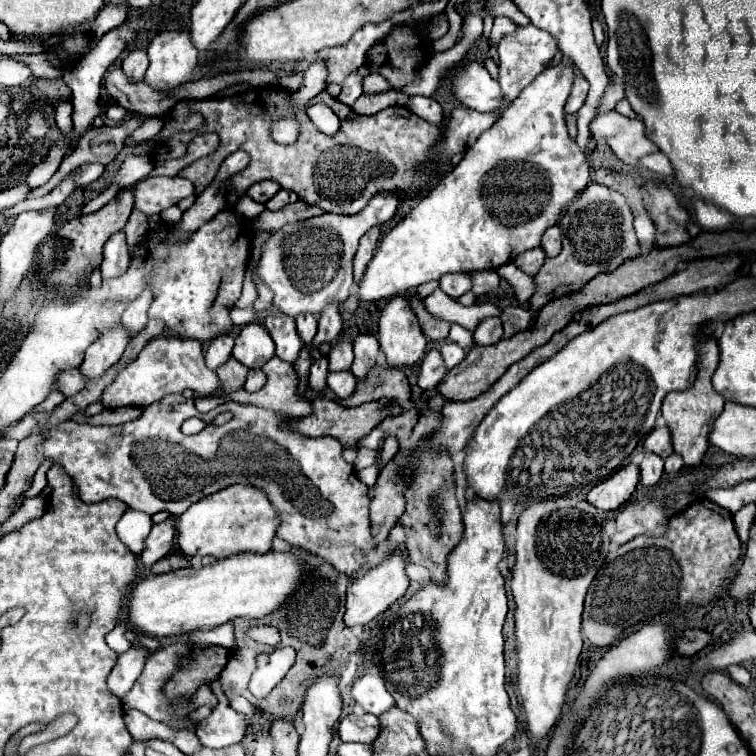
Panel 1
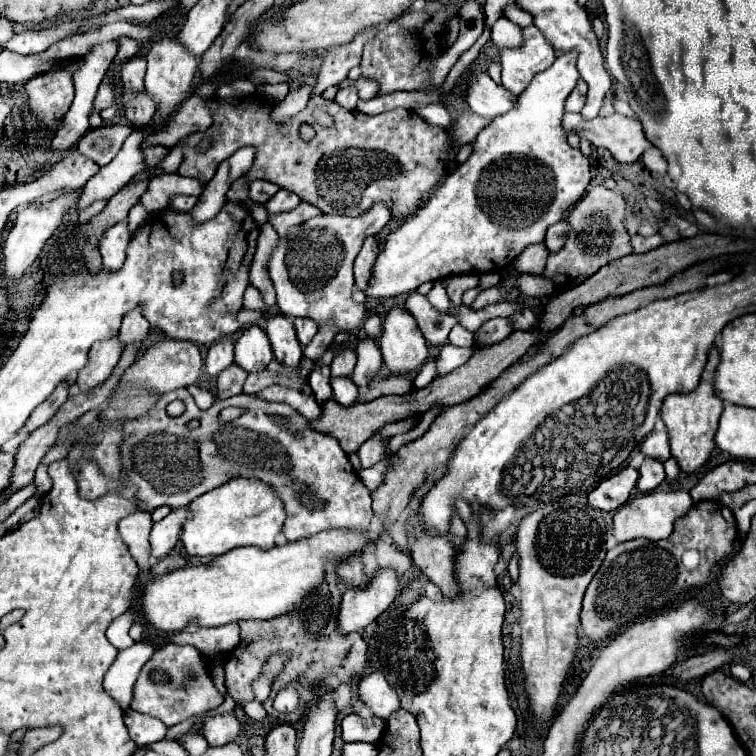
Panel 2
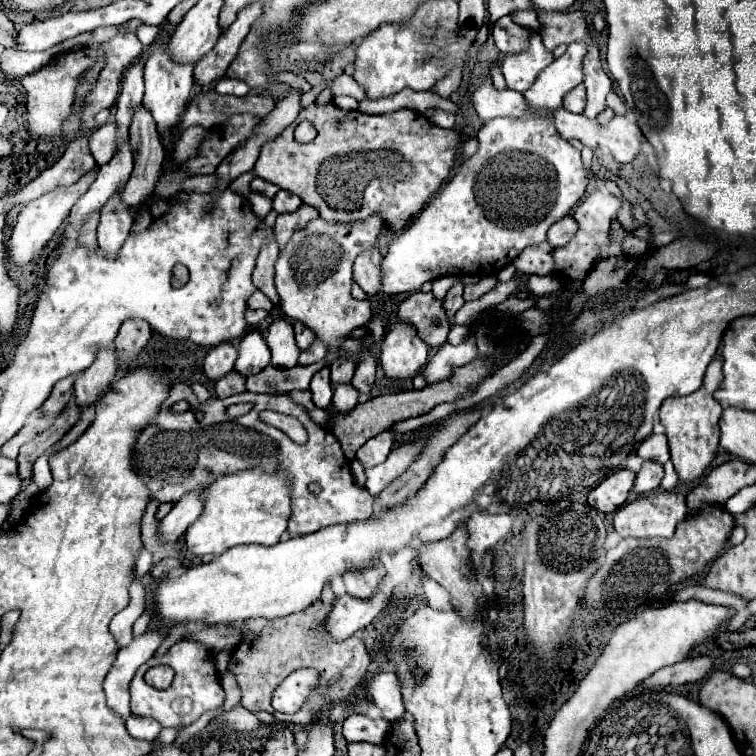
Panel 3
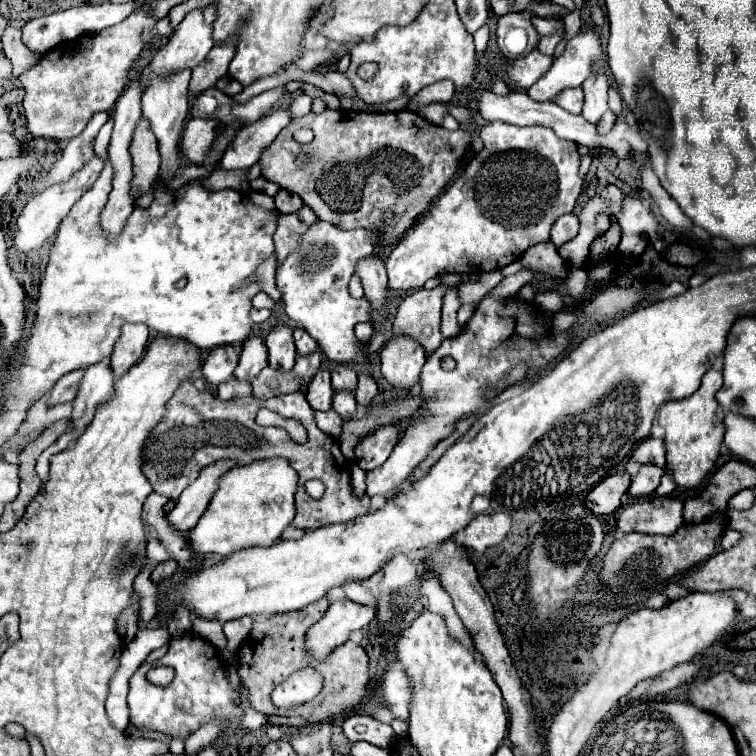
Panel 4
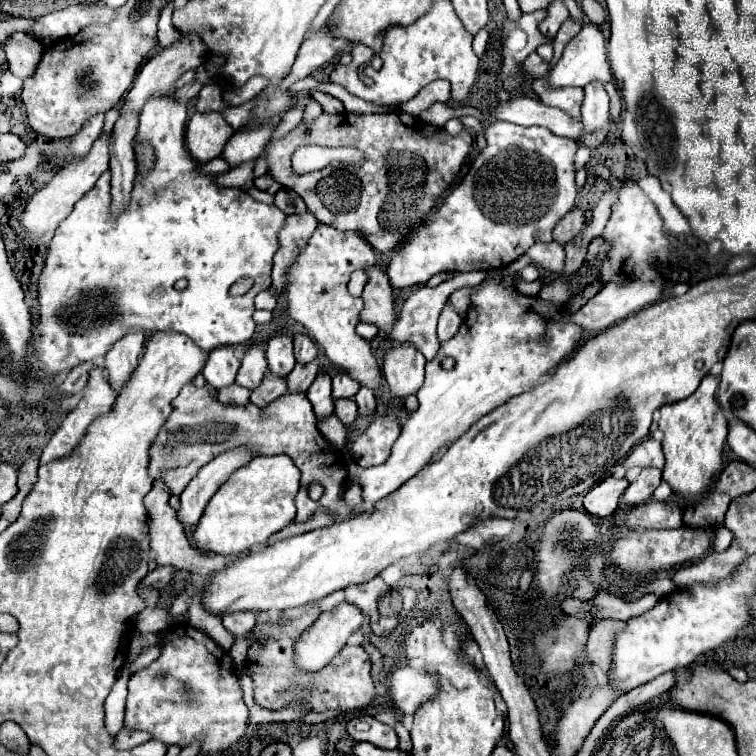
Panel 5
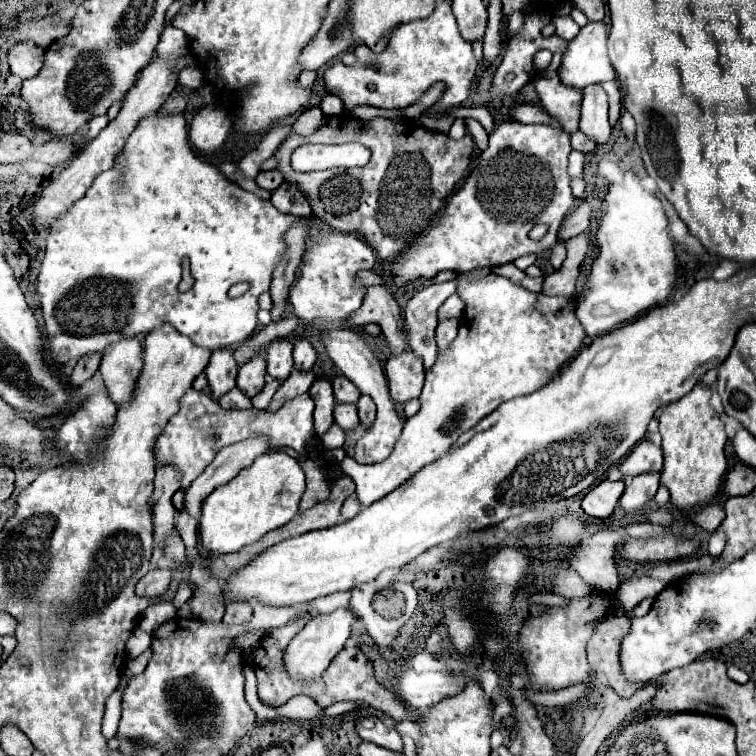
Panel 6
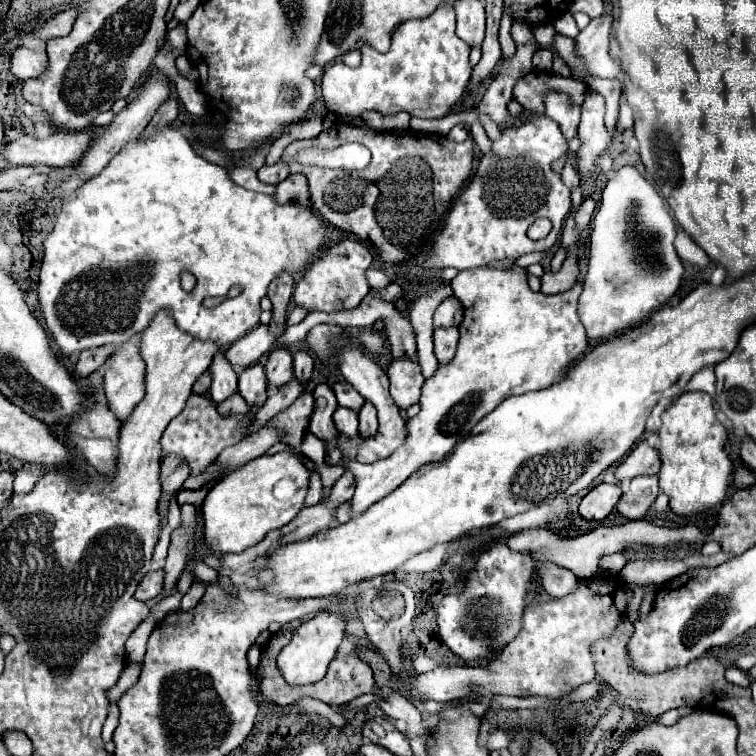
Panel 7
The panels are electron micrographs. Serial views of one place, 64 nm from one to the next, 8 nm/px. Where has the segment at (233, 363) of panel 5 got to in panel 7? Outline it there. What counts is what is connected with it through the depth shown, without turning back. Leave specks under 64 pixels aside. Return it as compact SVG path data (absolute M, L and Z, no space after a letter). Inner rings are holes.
M216 352L212 364L210 364L210 376L212 376L212 386L210 386L210 398L218 404L226 400L230 394L236 392L238 388L238 374L234 372L234 366L226 360L222 352Z

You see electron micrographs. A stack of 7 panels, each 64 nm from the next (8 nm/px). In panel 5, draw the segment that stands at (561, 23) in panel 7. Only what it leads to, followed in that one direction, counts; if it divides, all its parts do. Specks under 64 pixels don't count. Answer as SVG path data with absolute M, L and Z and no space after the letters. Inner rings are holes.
M571 19L564 21L564 24L562 24L554 39L554 55L549 63L549 70L551 70L561 58L564 46L578 34L581 28L582 24L579 22L574 22ZM540 78L540 80L536 80L536 84L532 84L532 90L538 94L538 98L548 106L562 108L572 118L580 118L580 106L584 100L583 88L548 88L548 86L544 86L544 82L546 82L546 78Z

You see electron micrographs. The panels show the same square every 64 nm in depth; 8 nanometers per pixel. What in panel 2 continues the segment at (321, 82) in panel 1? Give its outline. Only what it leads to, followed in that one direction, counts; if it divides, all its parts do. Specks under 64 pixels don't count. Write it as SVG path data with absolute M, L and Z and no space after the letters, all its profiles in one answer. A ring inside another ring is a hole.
M304 84L304 86L300 86L300 88L296 88L296 90L290 90L290 94L274 108L274 112L272 112L274 120L276 120L278 124L284 124L284 122L288 122L294 114L302 112L302 110L306 108L308 100L312 98L312 90L314 90L312 84Z

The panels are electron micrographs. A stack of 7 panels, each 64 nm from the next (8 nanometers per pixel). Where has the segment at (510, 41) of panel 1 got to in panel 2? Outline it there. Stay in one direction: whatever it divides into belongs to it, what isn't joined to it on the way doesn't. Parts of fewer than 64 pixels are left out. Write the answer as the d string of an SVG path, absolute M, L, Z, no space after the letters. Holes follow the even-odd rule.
M536 26L524 28L522 36L524 44L520 44L520 48L500 50L504 88L514 96L518 96L538 72L546 70L556 60L552 44L548 44L548 38Z

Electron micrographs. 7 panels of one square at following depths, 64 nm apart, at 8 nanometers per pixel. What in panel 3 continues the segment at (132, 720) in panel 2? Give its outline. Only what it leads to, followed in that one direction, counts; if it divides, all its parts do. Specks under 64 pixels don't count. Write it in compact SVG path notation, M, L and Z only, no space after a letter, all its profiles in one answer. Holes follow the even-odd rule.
M134 714L128 716L126 728L128 728L128 734L130 734L132 738L146 740L146 742L158 740L158 734L162 732L160 722L156 722L154 718L142 718L142 716L134 716Z

